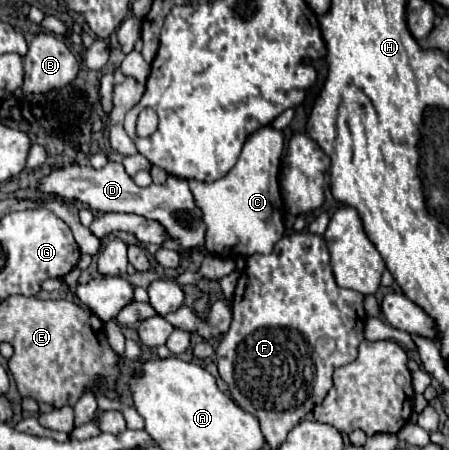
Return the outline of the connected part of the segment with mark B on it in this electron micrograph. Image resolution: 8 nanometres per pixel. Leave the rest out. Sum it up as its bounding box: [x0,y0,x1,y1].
[23,33,79,93]

